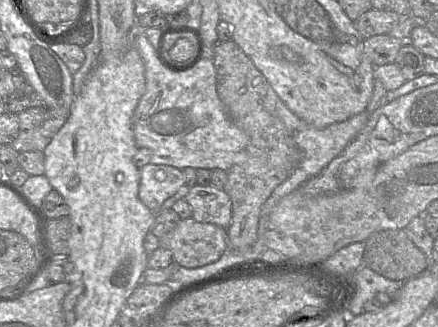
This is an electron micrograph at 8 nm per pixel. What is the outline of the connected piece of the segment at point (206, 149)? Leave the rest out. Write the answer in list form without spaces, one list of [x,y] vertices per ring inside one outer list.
[[[139,29],[133,40],[145,66],[145,91],[134,111],[132,118],[135,142],[138,148],[152,151],[150,163],[169,165],[178,169],[223,169],[247,160],[248,138],[228,118],[225,108],[217,93],[216,68],[213,58],[203,57],[185,71],[172,71],[161,64],[155,53],[155,47],[145,35],[146,29]]]

